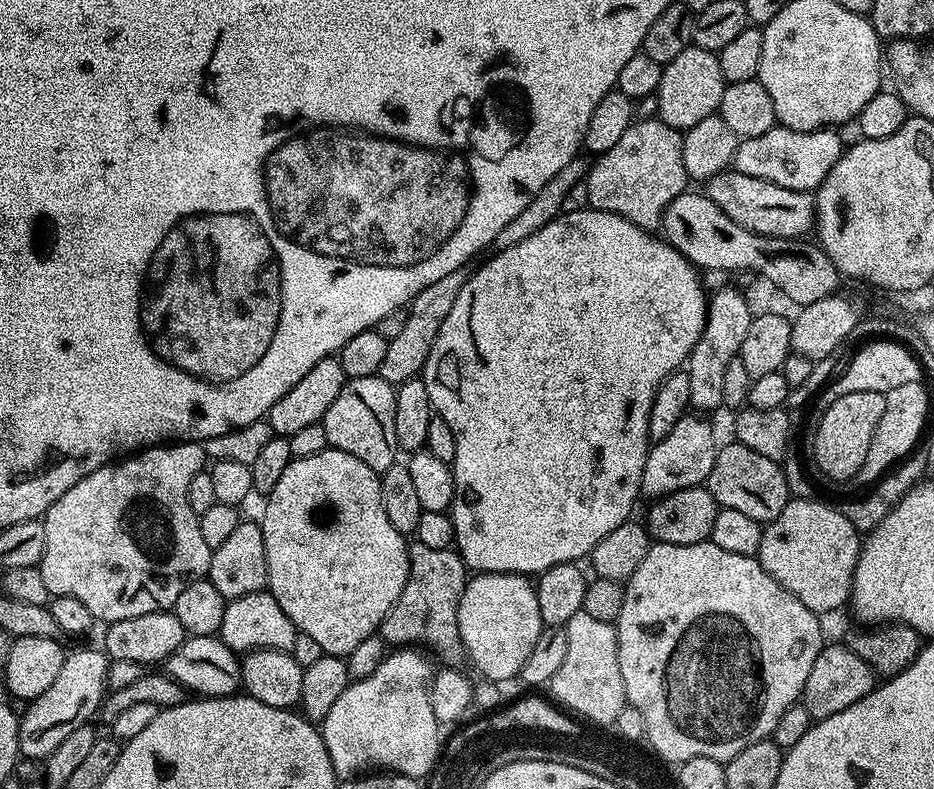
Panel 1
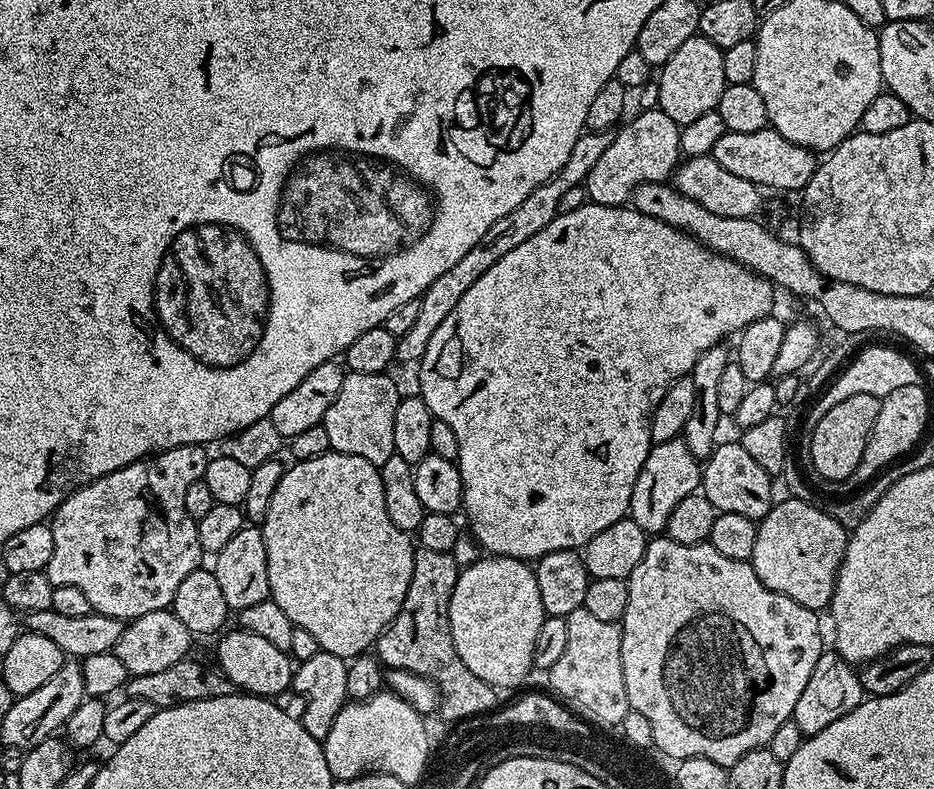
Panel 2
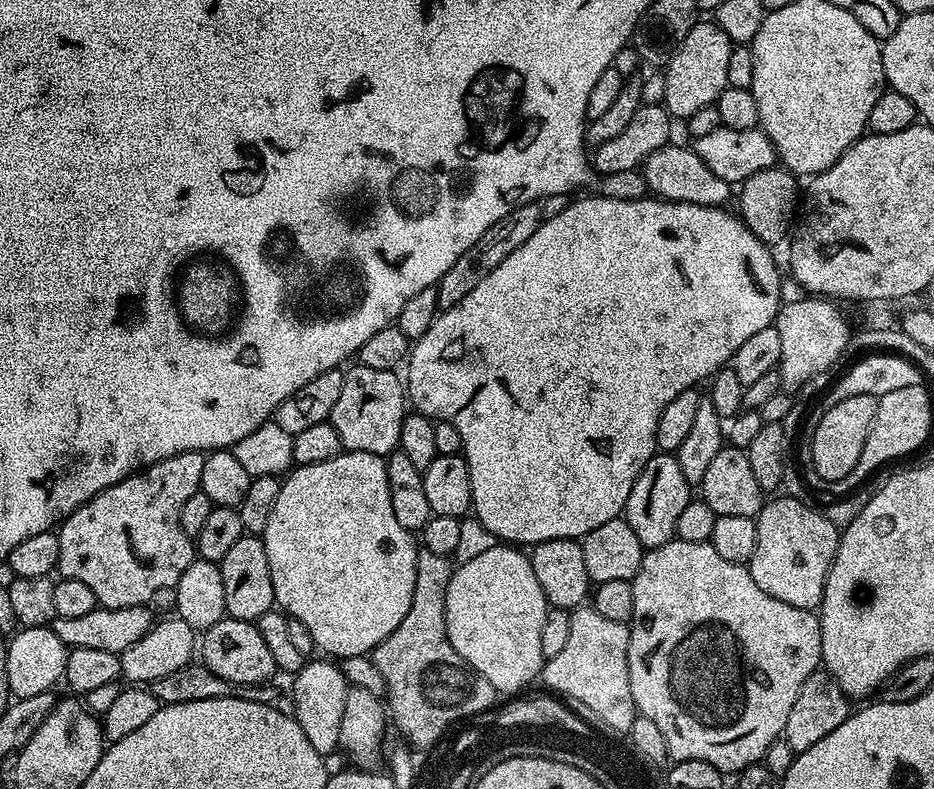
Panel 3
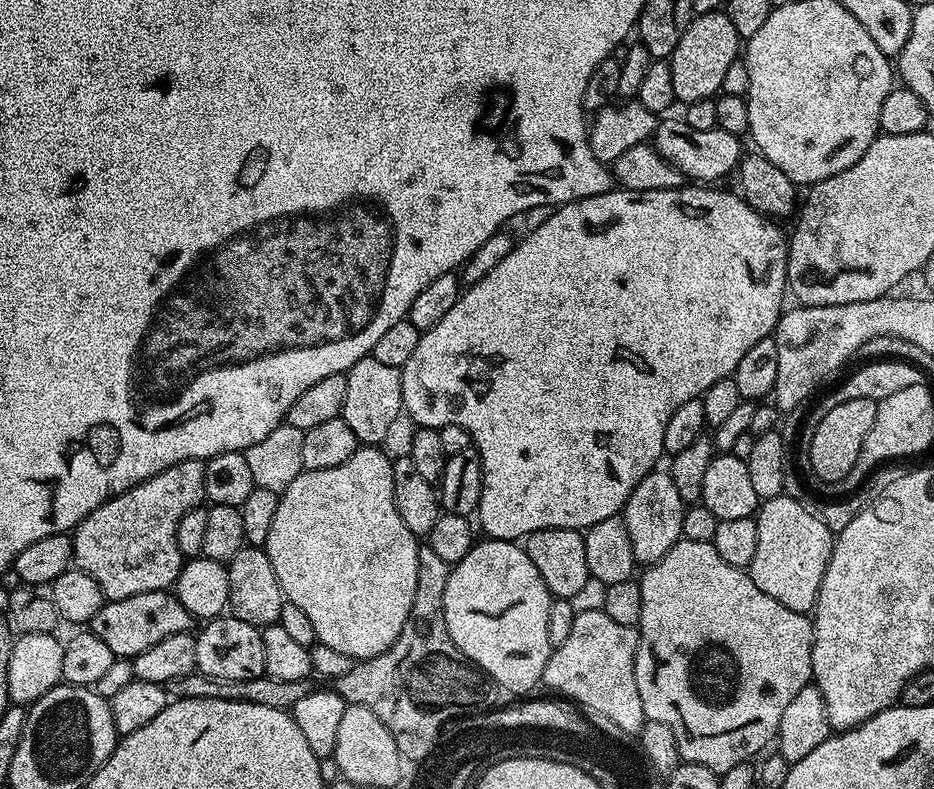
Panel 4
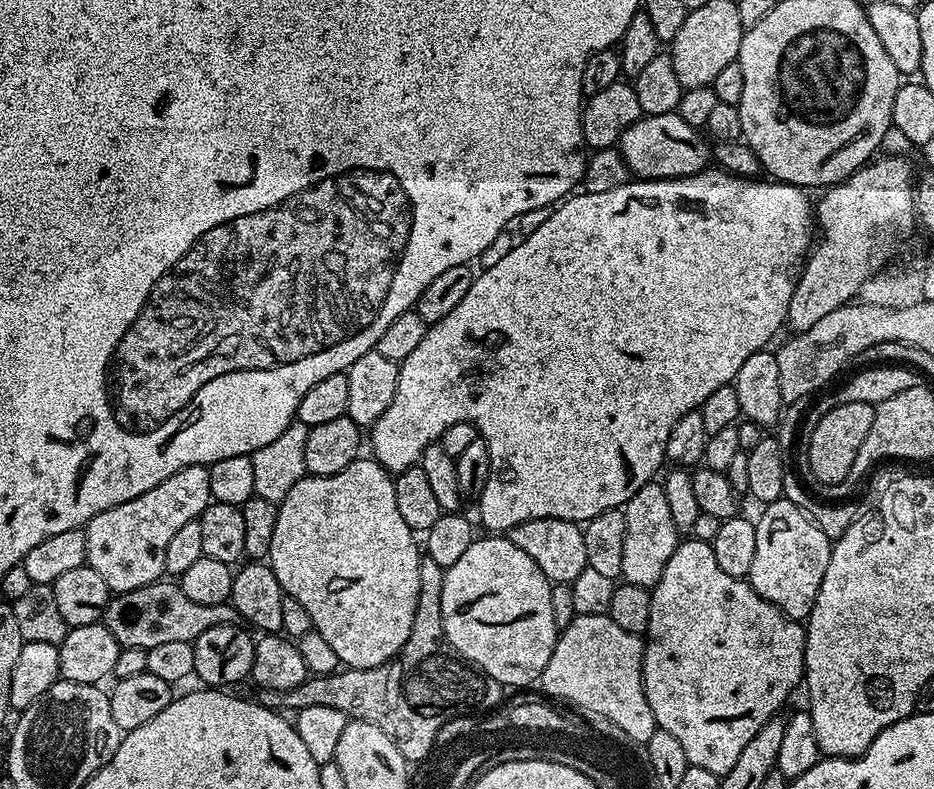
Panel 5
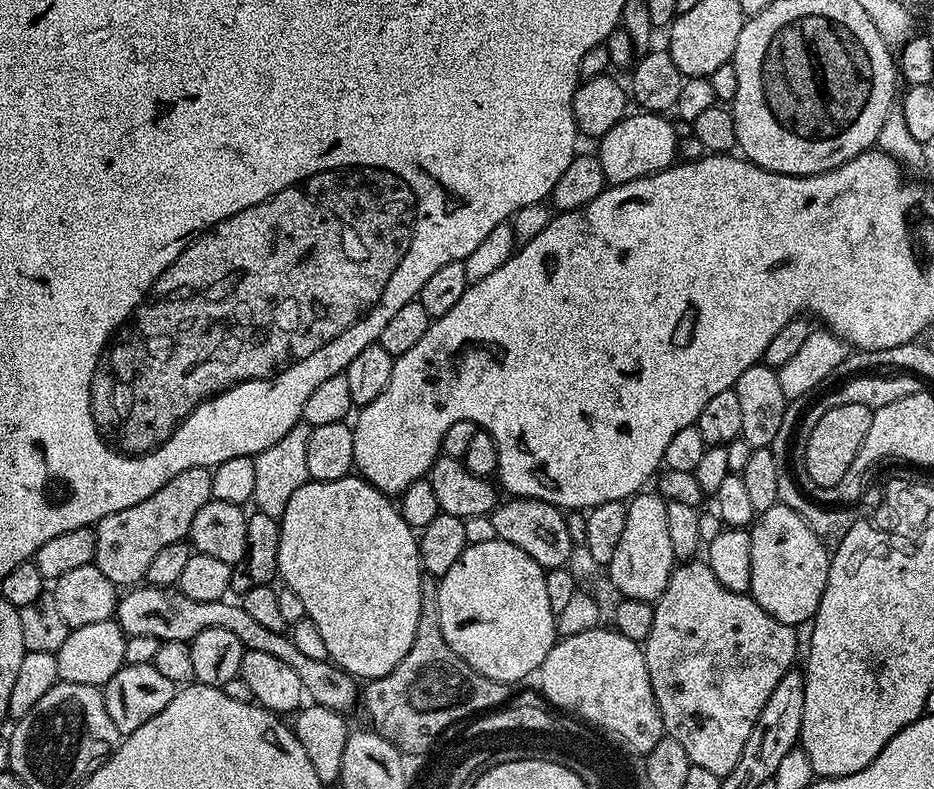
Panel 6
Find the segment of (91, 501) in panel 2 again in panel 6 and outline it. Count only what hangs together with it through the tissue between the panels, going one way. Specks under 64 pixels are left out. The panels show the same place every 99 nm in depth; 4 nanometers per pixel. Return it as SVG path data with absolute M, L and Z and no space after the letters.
M206 468L182 470L170 478L162 490L150 494L138 506L126 506L114 514L106 514L96 525L96 568L117 586L136 586L147 577L150 561L171 544L179 544L188 536L194 514L212 499L212 473Z

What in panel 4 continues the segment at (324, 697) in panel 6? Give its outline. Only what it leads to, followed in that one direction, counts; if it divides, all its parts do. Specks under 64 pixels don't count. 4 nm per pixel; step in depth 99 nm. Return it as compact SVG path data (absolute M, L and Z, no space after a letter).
M171 591L147 592L134 594L130 598L109 600L94 614L90 631L106 642L117 658L135 658L142 654L142 650L150 650L162 638L170 638L170 634L192 632L194 617L178 602L178 598Z

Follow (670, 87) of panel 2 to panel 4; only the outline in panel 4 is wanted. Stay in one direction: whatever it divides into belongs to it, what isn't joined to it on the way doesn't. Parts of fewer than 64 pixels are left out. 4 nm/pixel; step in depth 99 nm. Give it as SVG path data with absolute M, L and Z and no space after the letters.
M727 11L701 12L693 15L690 26L670 57L670 74L674 77L674 94L681 105L687 106L699 100L711 100L722 89L722 78L730 62L738 59L742 41L738 30L730 23Z

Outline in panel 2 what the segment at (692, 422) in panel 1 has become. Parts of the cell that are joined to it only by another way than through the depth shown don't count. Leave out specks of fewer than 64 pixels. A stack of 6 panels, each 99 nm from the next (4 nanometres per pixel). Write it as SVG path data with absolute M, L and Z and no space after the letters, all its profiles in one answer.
M683 438L653 444L638 474L638 482L634 482L634 494L628 507L630 518L638 522L638 526L642 526L644 532L663 533L668 527L670 514L674 514L674 506L678 506L682 498L693 495L701 484L701 461L696 460L694 454L690 454L690 446L686 446Z

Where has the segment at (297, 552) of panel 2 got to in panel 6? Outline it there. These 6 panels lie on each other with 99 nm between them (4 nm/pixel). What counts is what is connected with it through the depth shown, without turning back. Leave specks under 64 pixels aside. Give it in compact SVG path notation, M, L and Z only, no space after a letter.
M349 474L337 480L309 479L308 483L303 484L298 490L294 490L290 502L286 502L286 510L278 518L280 522L278 576L279 579L284 579L281 580L283 587L294 590L294 594L298 594L298 598L302 598L305 617L312 620L314 626L318 626L318 630L326 642L328 659L343 672L348 673L349 676L359 678L364 682L377 680L390 674L390 670L394 670L394 666L398 666L398 662L402 662L402 658L406 658L410 646L414 646L414 638L418 630L418 618L420 617L422 565L420 563L418 536L411 525L404 520L400 508L388 500L391 500L389 493L379 492L374 485L359 474Z

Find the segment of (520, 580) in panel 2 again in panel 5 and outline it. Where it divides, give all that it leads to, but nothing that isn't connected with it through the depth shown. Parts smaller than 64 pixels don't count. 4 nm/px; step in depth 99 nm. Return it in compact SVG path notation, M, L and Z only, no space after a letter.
M500 534L485 537L485 540L473 539L470 550L466 550L466 554L445 571L442 582L444 639L457 656L509 689L535 685L542 670L546 670L546 662L550 662L558 635L554 610L550 606L553 583L524 551L514 546L514 542Z

